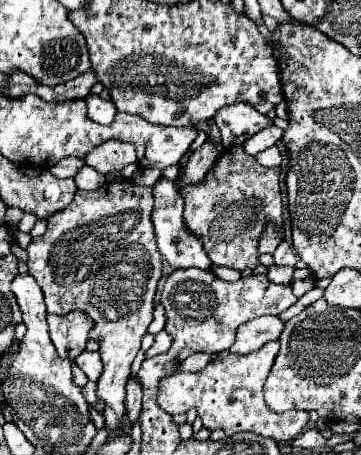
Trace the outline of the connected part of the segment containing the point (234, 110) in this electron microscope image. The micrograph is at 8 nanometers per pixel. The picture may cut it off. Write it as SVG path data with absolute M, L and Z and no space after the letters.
M242 102L222 108L214 116L214 122L218 124L218 128L222 132L222 144L226 148L244 144L244 140L248 140L258 130L272 124L272 120L268 116L260 114L250 104L242 104Z

